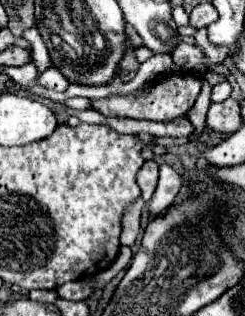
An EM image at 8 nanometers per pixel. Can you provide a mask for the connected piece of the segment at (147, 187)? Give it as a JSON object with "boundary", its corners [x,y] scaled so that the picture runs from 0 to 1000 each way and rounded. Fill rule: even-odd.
{"boundary":[[[604,506],[604,513],[588,513],[588,525],[563,544],[563,589],[571,589],[580,627],[596,639],[620,627],[637,576],[645,576],[645,519],[629,506]]]}

